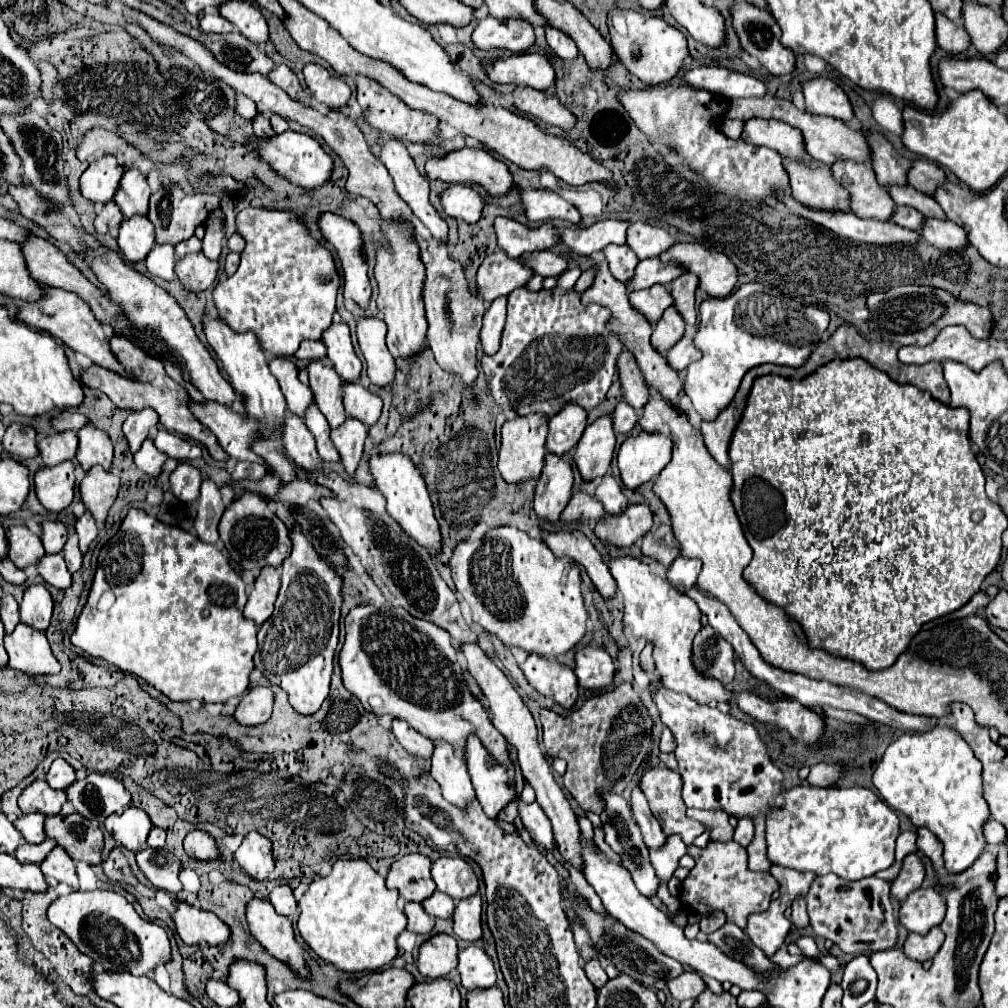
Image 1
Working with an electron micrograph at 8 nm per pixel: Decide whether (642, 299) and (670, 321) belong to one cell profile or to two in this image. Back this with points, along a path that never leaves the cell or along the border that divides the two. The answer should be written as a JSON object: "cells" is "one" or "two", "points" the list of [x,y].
{"cells":"two","points":[[652,325],[655,325],[661,319],[661,316],[665,313],[665,310],[673,305]]}

